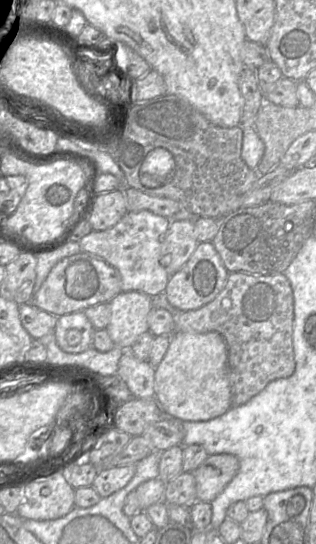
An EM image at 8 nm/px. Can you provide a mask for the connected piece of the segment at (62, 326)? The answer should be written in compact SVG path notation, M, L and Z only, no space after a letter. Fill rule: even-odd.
M83 311L57 317L54 328L58 346L67 353L82 353L92 347L94 331Z

